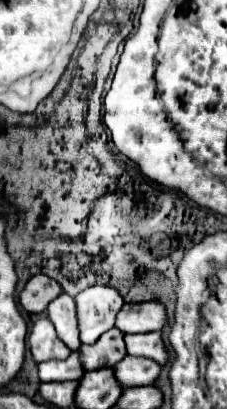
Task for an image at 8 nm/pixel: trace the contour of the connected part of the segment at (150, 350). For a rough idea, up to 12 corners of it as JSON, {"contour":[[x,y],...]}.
{"contour":[[160,332],[126,334],[126,352],[158,364],[168,360]]}

